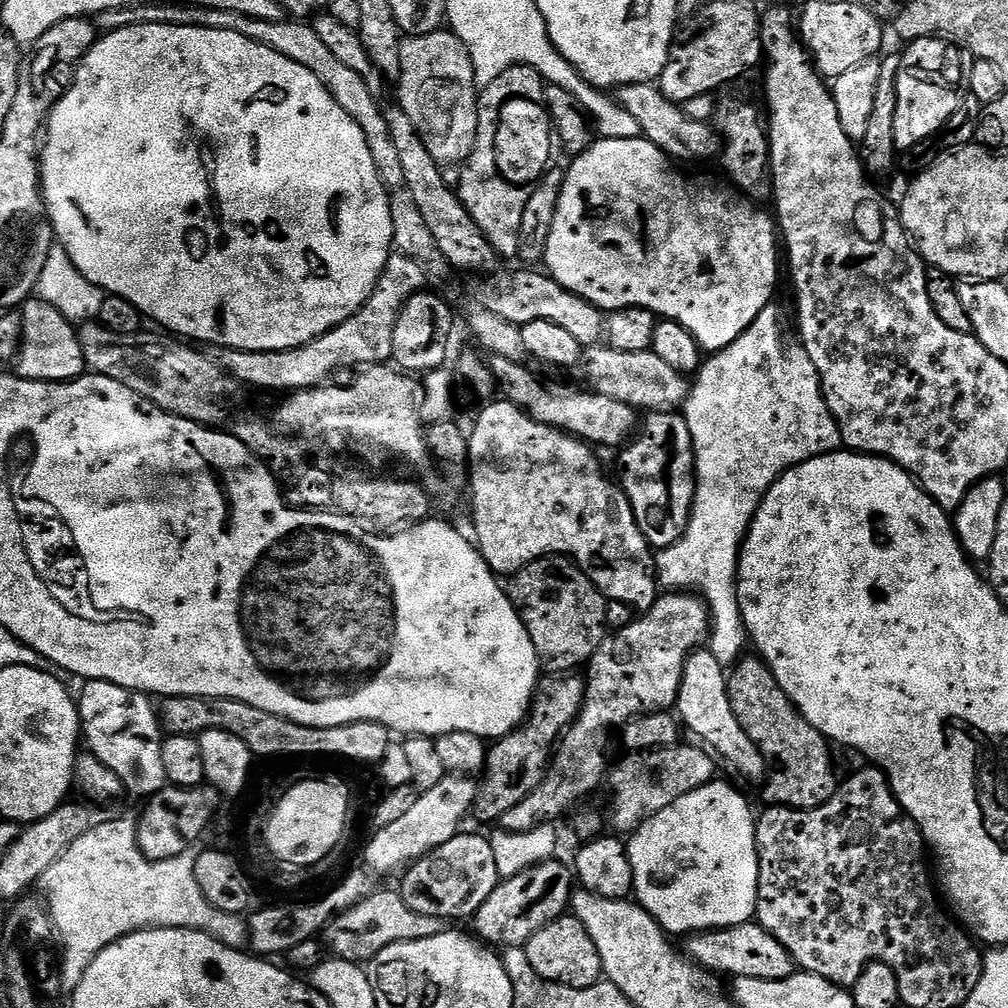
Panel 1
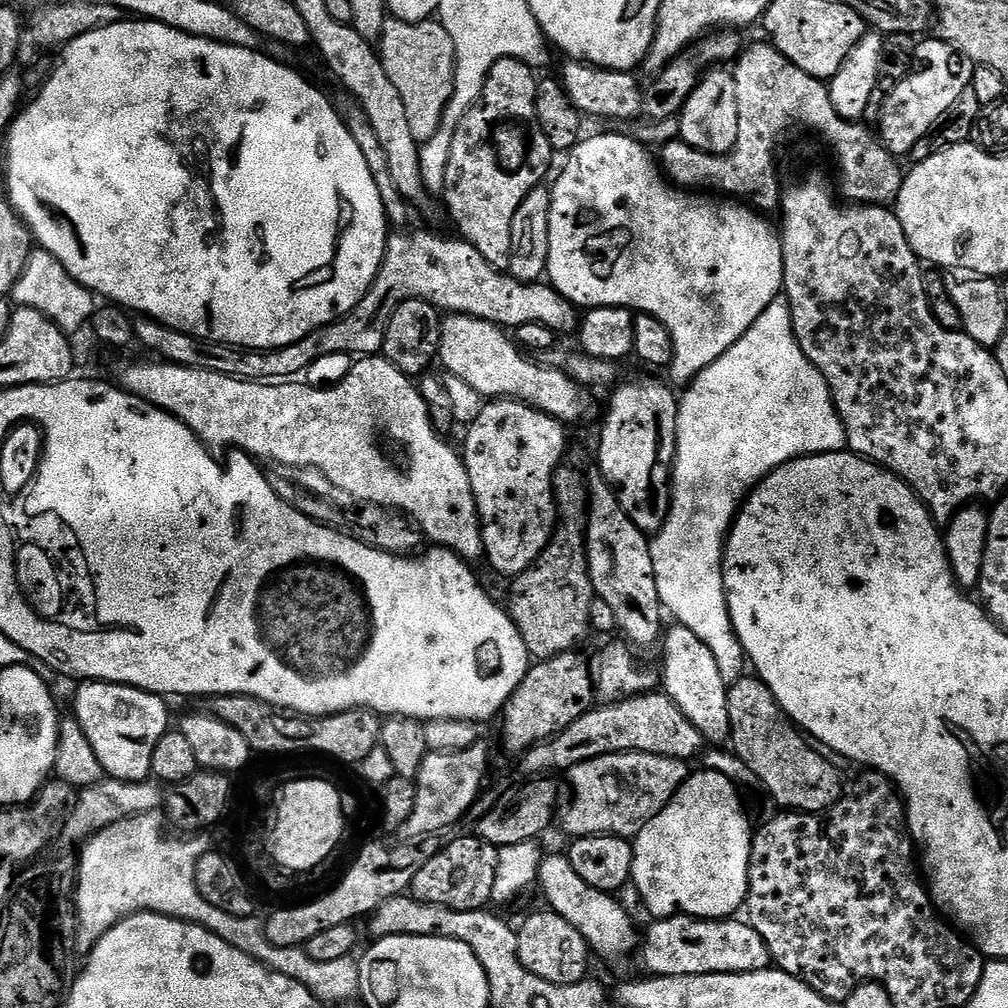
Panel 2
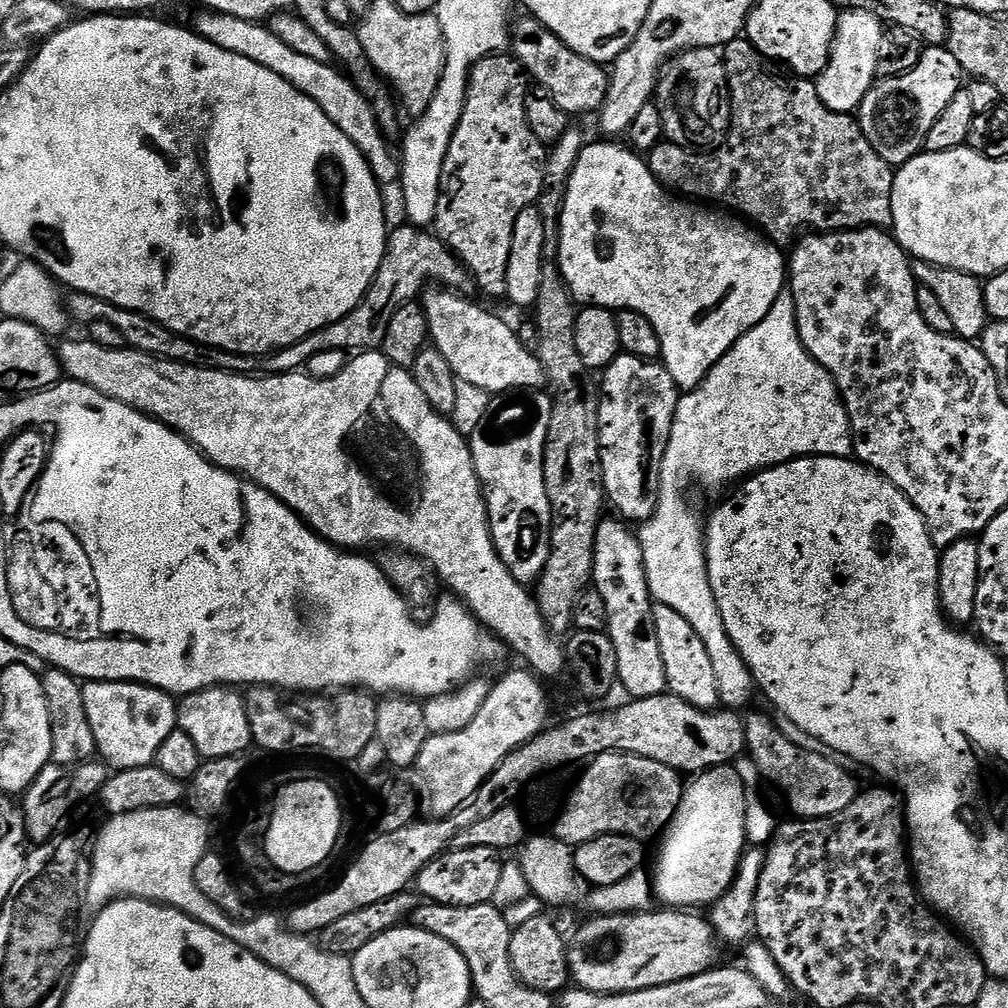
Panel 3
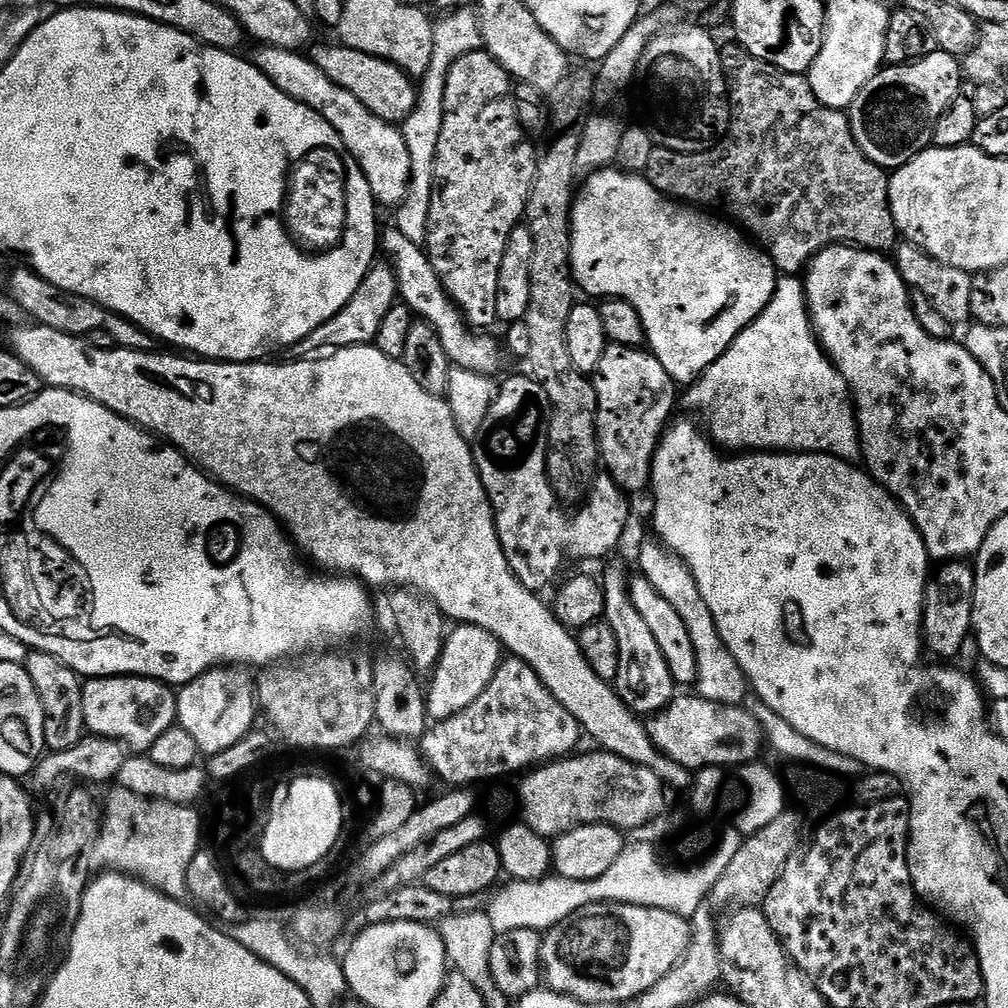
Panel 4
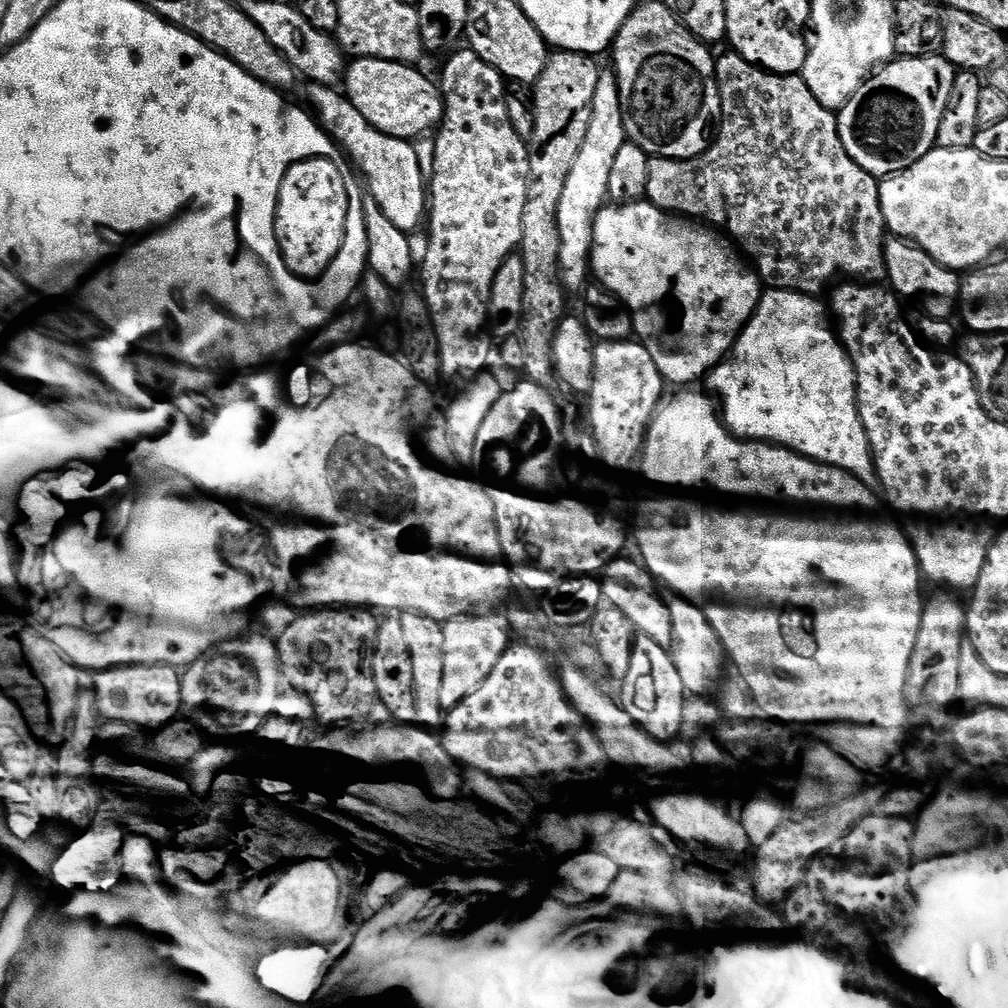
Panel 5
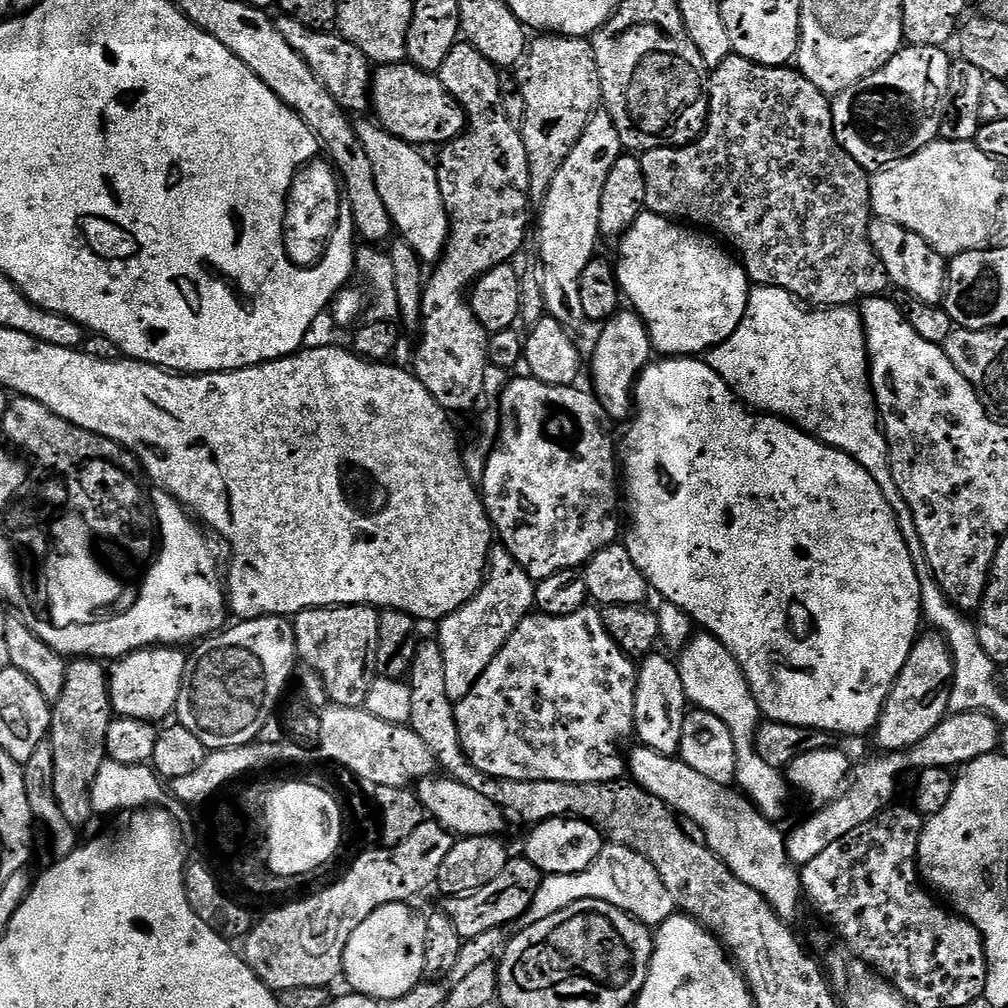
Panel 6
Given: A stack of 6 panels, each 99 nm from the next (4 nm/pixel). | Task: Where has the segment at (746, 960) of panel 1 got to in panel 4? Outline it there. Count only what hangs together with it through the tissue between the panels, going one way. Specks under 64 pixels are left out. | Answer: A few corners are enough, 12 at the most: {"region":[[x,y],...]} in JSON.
{"region":[[591,904],[543,933],[547,987],[627,1005],[690,946],[689,917]]}

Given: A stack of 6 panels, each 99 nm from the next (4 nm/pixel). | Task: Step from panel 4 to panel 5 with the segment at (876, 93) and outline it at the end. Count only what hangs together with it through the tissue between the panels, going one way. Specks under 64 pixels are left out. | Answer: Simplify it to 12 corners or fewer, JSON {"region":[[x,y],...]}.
{"region":[[896,58],[838,112],[877,178],[937,147],[957,69]]}

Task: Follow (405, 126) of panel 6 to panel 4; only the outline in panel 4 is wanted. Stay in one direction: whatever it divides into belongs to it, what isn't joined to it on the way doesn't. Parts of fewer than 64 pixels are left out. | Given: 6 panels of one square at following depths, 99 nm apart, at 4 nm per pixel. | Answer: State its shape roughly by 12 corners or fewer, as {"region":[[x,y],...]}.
{"region":[[339,42],[310,59],[370,114],[402,125],[418,84],[397,64]]}

